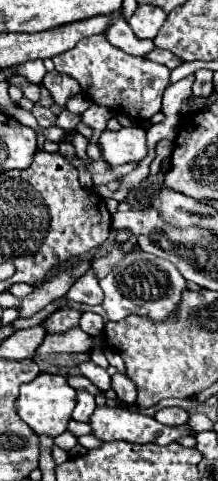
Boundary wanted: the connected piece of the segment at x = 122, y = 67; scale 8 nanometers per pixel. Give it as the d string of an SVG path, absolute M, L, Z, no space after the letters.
M105 35L85 37L73 49L61 53L59 57L53 57L53 63L59 73L77 79L83 93L91 97L93 103L105 105L113 113L123 113L137 121L147 121L161 111L161 95L169 85L167 67L115 49L105 39Z

